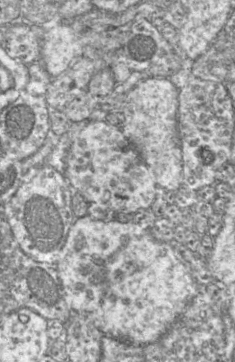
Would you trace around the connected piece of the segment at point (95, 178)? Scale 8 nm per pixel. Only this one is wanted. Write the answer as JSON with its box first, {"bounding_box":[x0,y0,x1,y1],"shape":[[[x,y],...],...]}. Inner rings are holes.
{"bounding_box":[63,75,182,213],"shape":[[[147,75],[140,81],[128,94],[121,108],[124,115],[124,124],[118,128],[109,124],[106,120],[87,120],[85,127],[79,132],[78,136],[72,141],[66,156],[66,168],[63,175],[74,192],[80,193],[88,203],[95,203],[101,208],[111,209],[114,212],[136,213],[140,210],[149,209],[156,198],[156,187],[167,190],[178,190],[182,186],[182,151],[178,137],[178,94],[179,89],[166,77],[152,77]]]}

